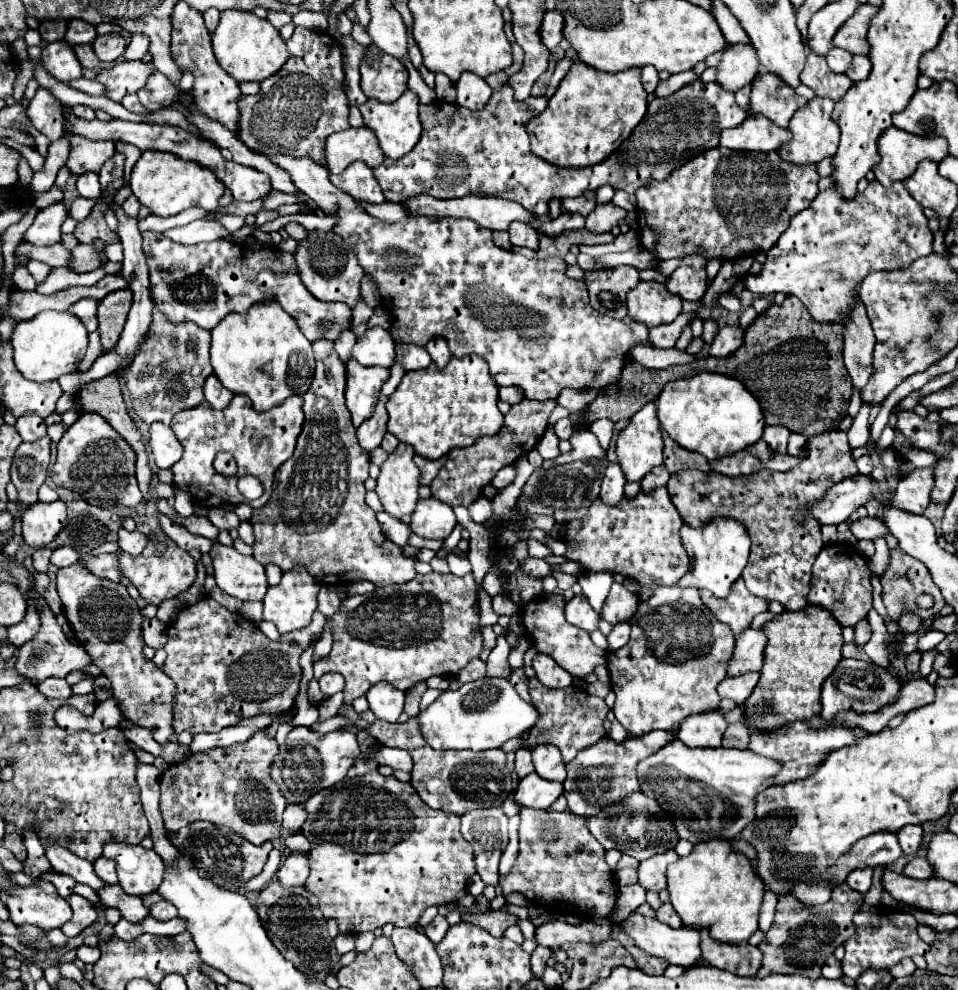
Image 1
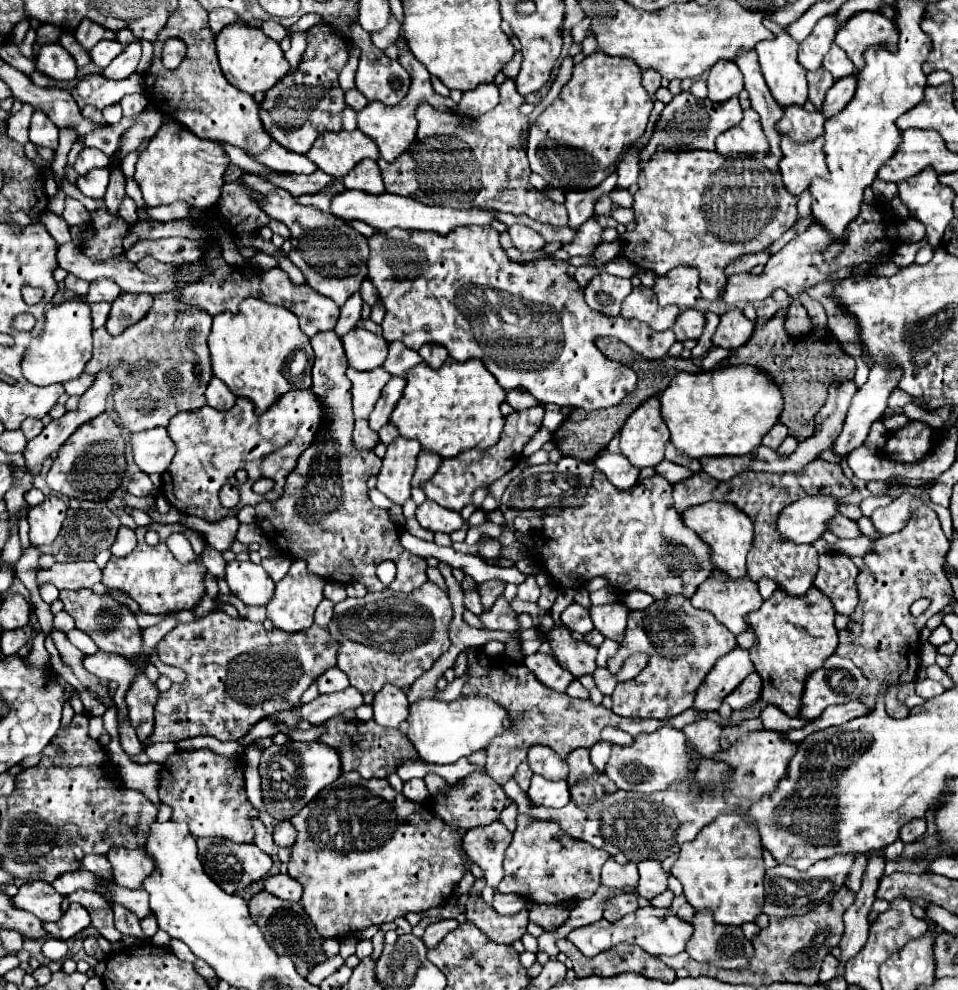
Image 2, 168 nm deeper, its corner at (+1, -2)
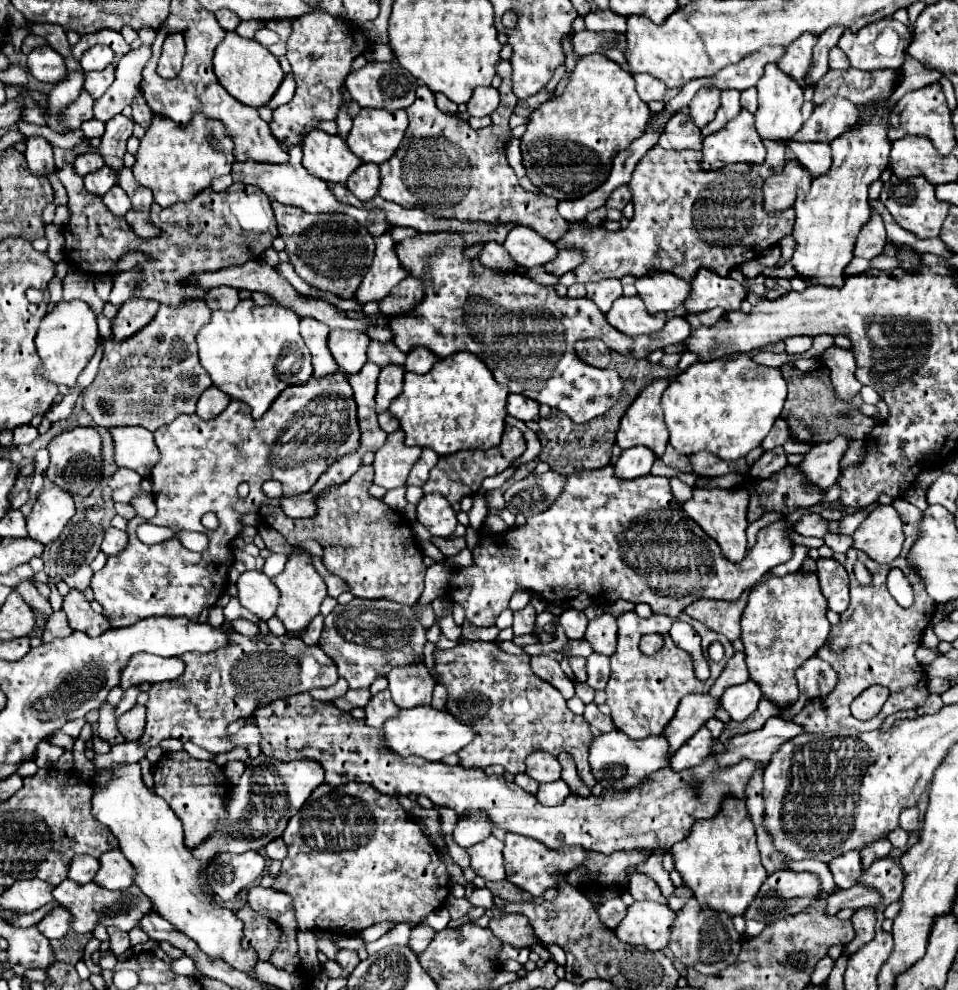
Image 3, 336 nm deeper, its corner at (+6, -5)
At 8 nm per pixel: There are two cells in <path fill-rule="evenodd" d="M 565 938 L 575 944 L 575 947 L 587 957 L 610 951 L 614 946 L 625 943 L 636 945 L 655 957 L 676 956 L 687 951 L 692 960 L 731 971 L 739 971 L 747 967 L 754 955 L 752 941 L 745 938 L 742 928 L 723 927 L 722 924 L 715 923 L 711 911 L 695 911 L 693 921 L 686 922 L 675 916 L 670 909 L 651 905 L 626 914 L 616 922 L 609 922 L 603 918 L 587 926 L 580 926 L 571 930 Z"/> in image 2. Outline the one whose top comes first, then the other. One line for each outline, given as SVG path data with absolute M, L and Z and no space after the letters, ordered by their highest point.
M654 906L639 908L623 916L616 922L609 922L603 918L587 926L575 928L567 934L566 940L575 944L575 947L587 957L599 955L601 952L610 951L619 944L632 944L640 947L642 951L652 956L676 956L686 951L687 941L693 933L693 925L675 916L670 909L662 909Z
M695 911L690 924L693 925L694 931L687 941L686 951L692 960L731 971L742 970L751 963L754 955L752 941L745 938L742 928L723 927L722 924L715 923L711 911Z

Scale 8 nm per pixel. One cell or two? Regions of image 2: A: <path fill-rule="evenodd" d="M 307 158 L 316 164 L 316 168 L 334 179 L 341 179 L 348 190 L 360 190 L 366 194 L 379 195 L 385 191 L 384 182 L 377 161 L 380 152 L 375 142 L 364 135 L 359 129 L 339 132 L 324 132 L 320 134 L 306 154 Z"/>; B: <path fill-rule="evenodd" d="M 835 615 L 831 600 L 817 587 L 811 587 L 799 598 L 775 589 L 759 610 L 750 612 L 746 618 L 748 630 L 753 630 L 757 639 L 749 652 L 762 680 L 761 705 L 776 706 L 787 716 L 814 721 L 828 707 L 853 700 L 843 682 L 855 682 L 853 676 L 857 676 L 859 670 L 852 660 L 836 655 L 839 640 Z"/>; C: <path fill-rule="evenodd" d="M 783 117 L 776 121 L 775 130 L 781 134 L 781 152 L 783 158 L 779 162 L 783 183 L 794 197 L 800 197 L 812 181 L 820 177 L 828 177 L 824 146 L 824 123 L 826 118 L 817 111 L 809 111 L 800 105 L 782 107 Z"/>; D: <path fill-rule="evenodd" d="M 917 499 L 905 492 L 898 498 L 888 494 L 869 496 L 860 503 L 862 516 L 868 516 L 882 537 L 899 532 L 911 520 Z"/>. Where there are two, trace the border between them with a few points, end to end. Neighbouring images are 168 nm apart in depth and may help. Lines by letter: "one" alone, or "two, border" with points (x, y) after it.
A: two, border (376, 161), (365, 158), (340, 178)
B: two, border (835, 655), (831, 655), (804, 681), (799, 705), (800, 715)
C: two, border (781, 135), (787, 134), (796, 142), (806, 142), (819, 135), (823, 136)
D: two, border (894, 498), (886, 505), (878, 507), (870, 516)

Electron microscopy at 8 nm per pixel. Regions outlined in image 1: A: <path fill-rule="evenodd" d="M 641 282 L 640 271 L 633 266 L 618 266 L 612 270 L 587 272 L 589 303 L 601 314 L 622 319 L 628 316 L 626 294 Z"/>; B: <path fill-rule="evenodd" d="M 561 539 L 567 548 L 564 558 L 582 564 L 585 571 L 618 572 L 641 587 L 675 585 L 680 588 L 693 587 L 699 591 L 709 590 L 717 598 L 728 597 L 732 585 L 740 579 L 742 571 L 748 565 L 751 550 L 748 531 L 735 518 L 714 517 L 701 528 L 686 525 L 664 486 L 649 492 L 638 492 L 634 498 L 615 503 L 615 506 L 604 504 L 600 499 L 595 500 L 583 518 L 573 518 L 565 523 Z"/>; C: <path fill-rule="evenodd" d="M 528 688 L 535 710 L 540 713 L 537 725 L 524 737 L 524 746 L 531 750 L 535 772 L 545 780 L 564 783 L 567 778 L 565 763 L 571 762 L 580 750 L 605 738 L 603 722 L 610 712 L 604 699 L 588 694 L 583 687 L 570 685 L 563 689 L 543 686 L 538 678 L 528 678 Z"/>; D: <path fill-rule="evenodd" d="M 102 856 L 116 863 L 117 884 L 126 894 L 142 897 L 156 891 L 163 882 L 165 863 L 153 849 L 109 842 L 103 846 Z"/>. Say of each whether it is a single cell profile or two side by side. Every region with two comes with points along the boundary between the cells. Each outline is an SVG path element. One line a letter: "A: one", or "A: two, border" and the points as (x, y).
A: one
B: two, border (684, 524), (679, 529), (679, 536), (683, 548), (690, 556), (690, 566), (675, 585)
C: two, border (531, 750), (539, 743), (551, 743), (559, 751), (561, 758), (565, 762)
D: one

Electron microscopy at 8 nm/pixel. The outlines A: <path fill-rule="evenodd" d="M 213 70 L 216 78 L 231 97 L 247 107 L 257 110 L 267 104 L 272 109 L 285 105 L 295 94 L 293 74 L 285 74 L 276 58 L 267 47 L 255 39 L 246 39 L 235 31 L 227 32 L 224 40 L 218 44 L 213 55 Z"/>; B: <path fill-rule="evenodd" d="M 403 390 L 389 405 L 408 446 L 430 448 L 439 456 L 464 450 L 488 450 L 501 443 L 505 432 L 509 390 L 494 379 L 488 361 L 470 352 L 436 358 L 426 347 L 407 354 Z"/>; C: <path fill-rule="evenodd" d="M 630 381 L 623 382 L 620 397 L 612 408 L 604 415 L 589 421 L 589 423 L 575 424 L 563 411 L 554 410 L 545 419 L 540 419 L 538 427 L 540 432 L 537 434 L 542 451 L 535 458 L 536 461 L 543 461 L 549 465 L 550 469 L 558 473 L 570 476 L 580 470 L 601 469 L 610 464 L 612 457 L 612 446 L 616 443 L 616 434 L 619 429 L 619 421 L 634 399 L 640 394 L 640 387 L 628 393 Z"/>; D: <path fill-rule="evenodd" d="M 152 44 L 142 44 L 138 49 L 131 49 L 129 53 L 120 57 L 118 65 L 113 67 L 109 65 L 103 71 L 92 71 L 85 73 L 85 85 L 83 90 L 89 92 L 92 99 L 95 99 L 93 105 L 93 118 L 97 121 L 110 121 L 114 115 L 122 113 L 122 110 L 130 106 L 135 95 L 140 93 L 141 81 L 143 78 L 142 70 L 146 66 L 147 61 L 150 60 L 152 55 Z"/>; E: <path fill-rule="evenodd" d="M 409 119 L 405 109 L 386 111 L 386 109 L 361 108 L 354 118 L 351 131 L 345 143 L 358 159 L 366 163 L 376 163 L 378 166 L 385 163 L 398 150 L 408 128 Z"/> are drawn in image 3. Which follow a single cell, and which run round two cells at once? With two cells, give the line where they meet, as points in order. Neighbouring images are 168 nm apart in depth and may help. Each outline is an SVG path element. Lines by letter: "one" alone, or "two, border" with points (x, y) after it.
A: two, border (285, 74), (276, 89), (267, 103)
B: two, border (437, 358), (431, 369), (427, 372), (407, 372)
C: one
D: two, border (115, 67), (114, 78), (110, 86), (95, 100)
E: one

